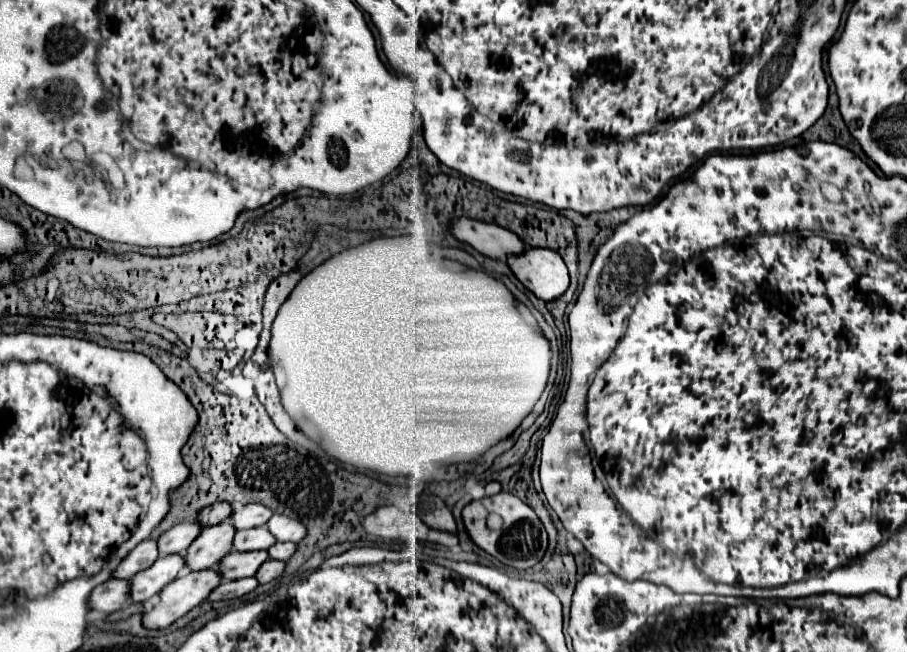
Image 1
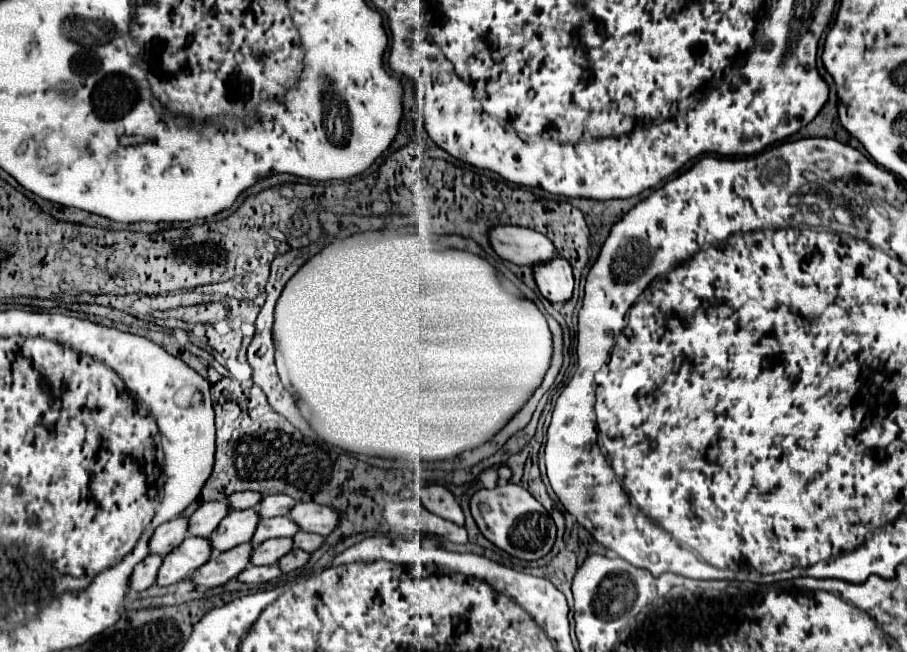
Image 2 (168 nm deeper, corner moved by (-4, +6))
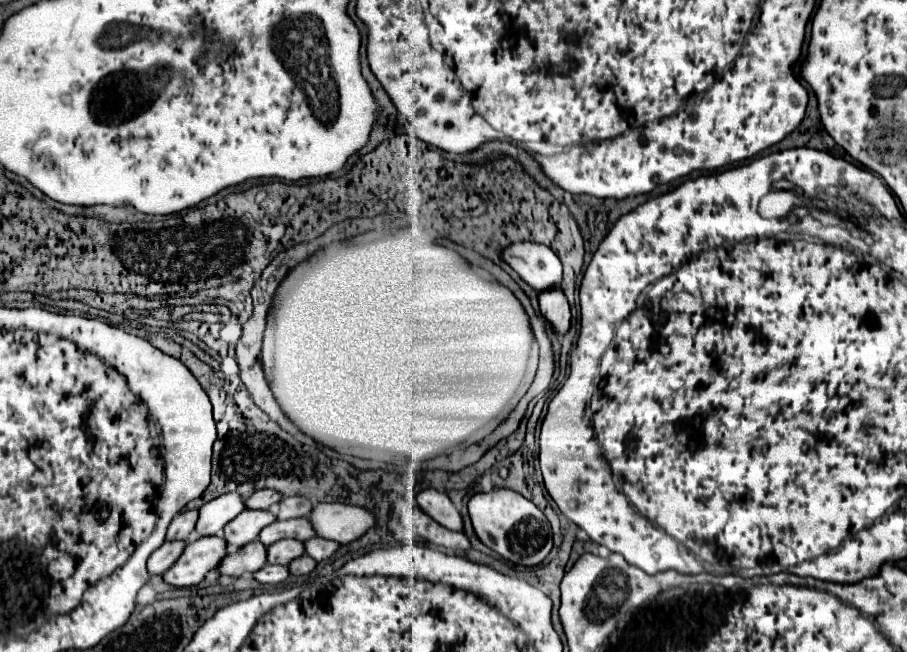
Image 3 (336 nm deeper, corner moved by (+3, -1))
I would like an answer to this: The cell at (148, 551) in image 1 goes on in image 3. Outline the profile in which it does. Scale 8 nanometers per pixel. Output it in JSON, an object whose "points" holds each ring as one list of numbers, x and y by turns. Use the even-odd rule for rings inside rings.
{"points":[[190,510,190,512,180,512,168,526,168,534,166,540,168,542,176,542,176,540,188,540,190,534,194,532,194,524,198,520,198,510]]}

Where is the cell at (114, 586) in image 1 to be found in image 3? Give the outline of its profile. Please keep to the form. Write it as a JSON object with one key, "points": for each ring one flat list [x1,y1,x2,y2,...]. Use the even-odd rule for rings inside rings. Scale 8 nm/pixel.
{"points":[[164,542,150,558,148,558,148,574,150,576,162,576,176,560,178,556,182,554,184,550,184,542,178,542,178,544,168,544]]}

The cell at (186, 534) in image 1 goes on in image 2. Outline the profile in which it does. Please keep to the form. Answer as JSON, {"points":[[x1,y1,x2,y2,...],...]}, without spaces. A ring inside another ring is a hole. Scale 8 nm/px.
{"points":[[209,501,203,503,191,517,189,517,189,535,209,537,213,529,221,523,221,519,231,511,229,503,223,501]]}

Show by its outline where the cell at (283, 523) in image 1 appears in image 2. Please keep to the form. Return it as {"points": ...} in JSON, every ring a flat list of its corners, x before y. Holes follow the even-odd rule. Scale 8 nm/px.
{"points":[[297,503,291,509,291,519,309,533,329,535,339,525,339,513,329,505,315,505,315,503]]}

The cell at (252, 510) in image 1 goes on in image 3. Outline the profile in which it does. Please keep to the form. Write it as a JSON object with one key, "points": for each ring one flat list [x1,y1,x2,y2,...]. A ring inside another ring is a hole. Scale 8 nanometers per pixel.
{"points":[[290,496,290,498,282,498,278,504,278,520,288,520,288,518,300,518,306,516,310,512,312,504,310,500,304,500,302,496]]}

